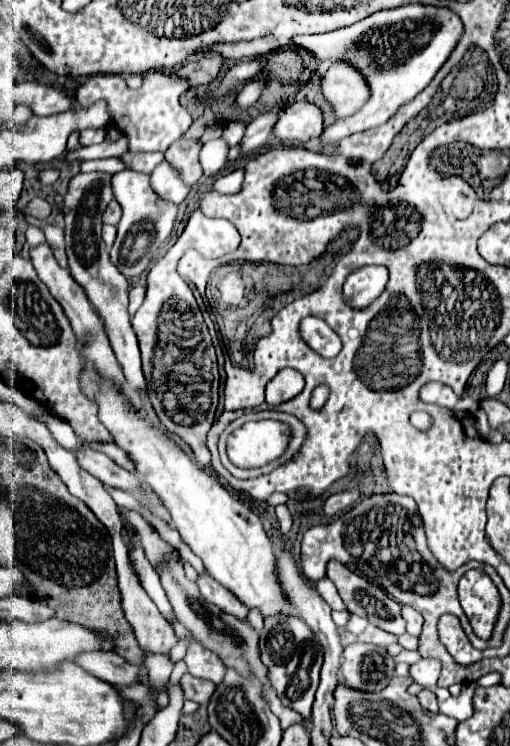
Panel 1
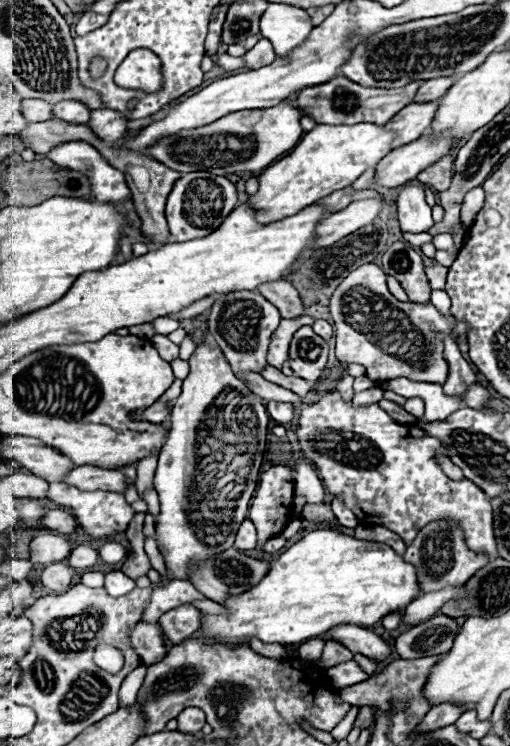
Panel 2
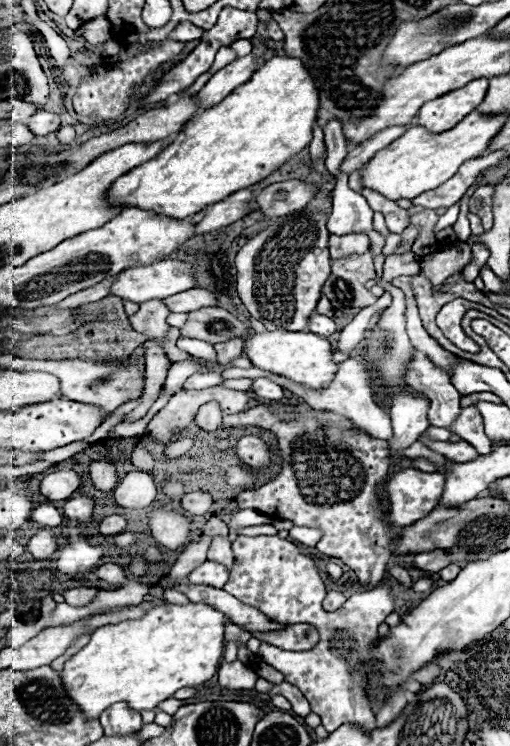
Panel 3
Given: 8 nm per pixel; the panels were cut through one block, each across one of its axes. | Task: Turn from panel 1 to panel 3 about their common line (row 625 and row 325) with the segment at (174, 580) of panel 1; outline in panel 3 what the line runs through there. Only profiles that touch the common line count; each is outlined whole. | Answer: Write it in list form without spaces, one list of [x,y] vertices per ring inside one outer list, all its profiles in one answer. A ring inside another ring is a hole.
[[[208,306],[208,308],[188,312],[186,324],[180,328],[182,338],[198,338],[210,344],[230,340],[232,336],[246,338],[248,334],[250,334],[248,324],[240,322],[228,310],[222,310],[218,306]]]

